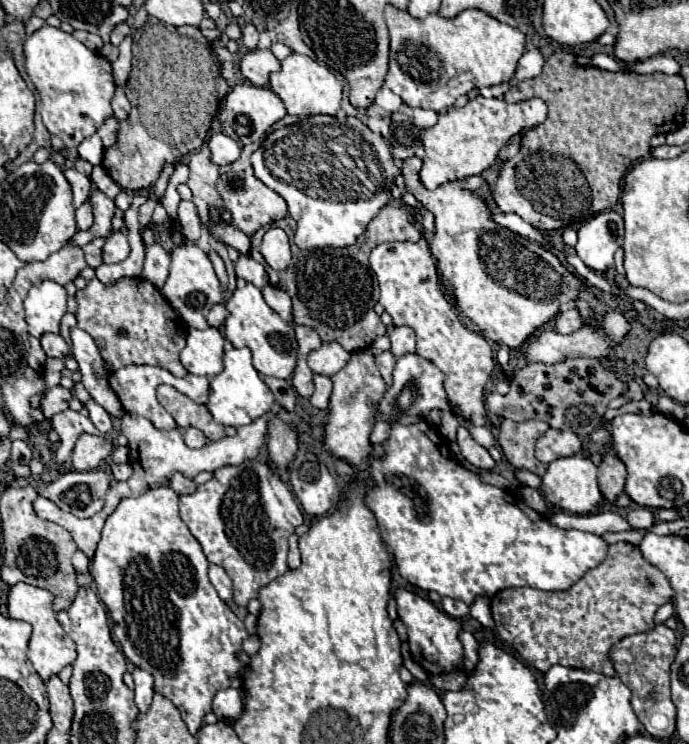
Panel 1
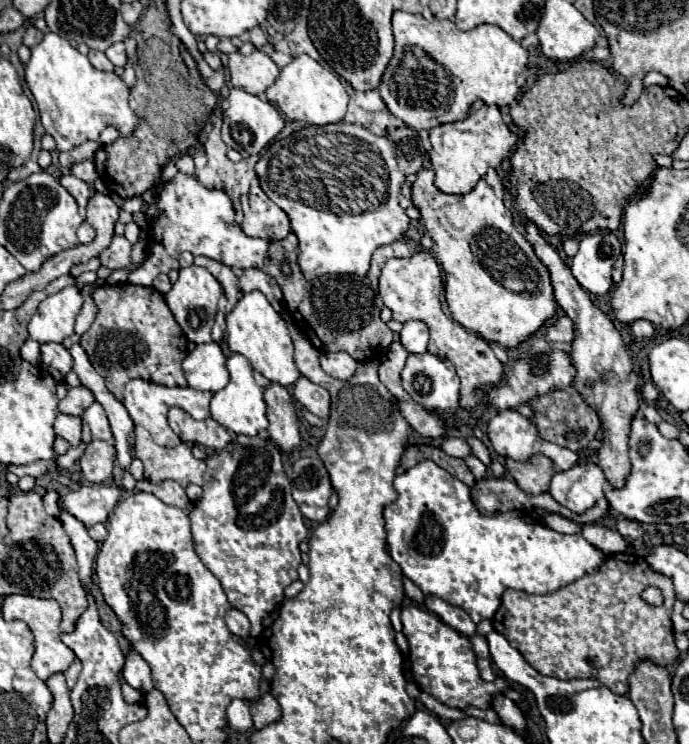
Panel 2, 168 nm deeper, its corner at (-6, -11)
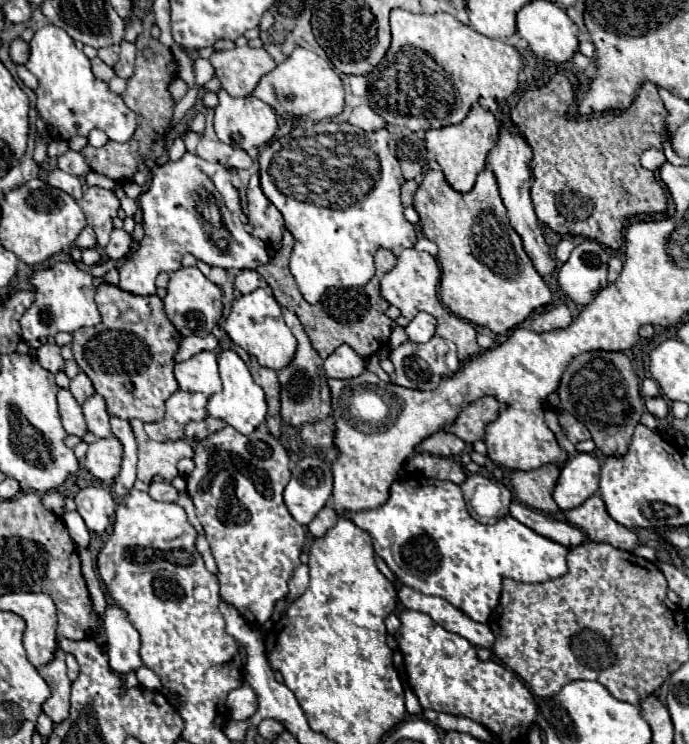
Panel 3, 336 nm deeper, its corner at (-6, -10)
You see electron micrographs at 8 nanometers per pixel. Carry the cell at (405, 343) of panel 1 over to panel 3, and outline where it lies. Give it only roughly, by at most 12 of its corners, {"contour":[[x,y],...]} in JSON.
{"contour":[[418,313],[406,327],[408,339],[426,343],[434,337],[436,319]]}

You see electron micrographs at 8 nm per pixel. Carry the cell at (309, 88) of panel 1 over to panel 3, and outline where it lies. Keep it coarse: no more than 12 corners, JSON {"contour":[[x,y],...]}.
{"contour":[[296,47],[252,95],[284,119],[322,121],[344,109],[328,61]]}

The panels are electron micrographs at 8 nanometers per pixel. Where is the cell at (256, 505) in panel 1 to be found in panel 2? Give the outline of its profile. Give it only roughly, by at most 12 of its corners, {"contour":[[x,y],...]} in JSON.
{"contour":[[282,454],[208,456],[194,550],[260,636],[308,538]]}

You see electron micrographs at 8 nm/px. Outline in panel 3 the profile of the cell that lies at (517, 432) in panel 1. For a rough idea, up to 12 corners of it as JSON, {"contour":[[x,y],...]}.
{"contour":[[556,465],[512,471],[516,497],[546,515],[560,507],[552,499],[560,477]]}

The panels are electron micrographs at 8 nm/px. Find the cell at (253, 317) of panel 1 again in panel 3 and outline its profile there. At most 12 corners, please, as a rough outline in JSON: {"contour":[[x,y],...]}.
{"contour":[[266,289],[236,299],[224,329],[280,371],[296,339]]}

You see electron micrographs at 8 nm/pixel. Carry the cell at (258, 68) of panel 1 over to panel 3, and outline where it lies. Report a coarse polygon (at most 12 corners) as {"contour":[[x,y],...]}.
{"contour":[[264,49],[214,51],[210,63],[230,97],[246,97],[276,67]]}

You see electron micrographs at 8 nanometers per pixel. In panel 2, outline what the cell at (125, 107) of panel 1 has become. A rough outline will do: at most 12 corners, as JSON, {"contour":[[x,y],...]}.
{"contour":[[106,126],[100,132],[98,144],[106,146],[120,138],[118,128]]}

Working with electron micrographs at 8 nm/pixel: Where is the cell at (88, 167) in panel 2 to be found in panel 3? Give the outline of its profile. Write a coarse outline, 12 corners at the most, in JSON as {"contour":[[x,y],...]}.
{"contour":[[76,151],[58,157],[58,169],[84,177],[90,171]]}

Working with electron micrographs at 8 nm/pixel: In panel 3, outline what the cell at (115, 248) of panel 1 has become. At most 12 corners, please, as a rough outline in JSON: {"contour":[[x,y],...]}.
{"contour":[[114,229],[106,245],[110,259],[120,259],[130,249],[130,235]]}

